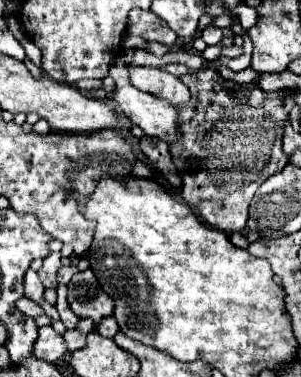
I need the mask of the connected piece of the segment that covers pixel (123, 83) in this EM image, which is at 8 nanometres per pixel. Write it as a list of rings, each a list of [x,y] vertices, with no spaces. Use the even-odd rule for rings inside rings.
[[[114,64],[110,66],[109,76],[114,79],[116,86],[118,86],[118,90],[114,94],[110,94],[110,98],[120,104],[120,110],[130,118],[132,124],[140,126],[146,136],[154,136],[154,138],[164,140],[168,146],[172,146],[174,142],[178,142],[178,138],[180,138],[180,134],[178,134],[178,120],[180,120],[178,108],[170,106],[164,98],[150,96],[146,92],[136,90],[130,84],[130,76],[128,76],[128,66],[126,64]]]

